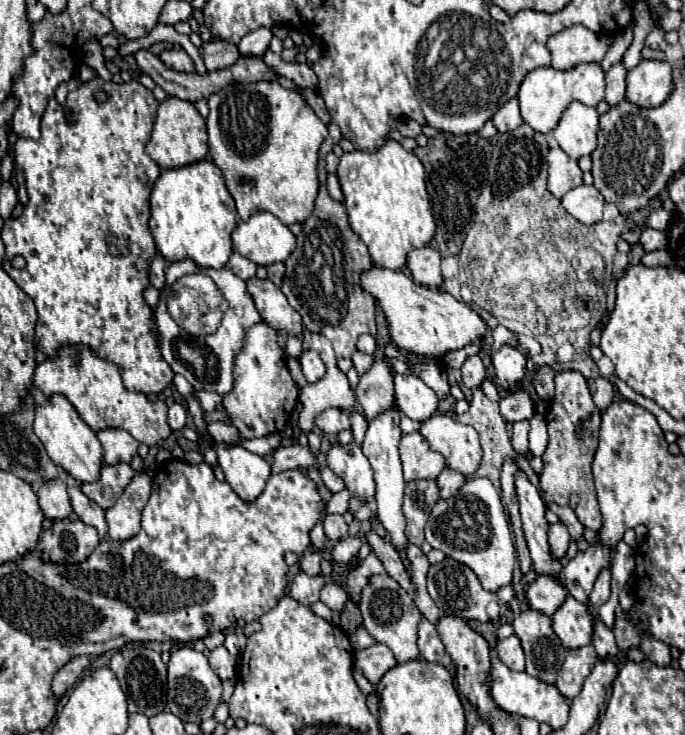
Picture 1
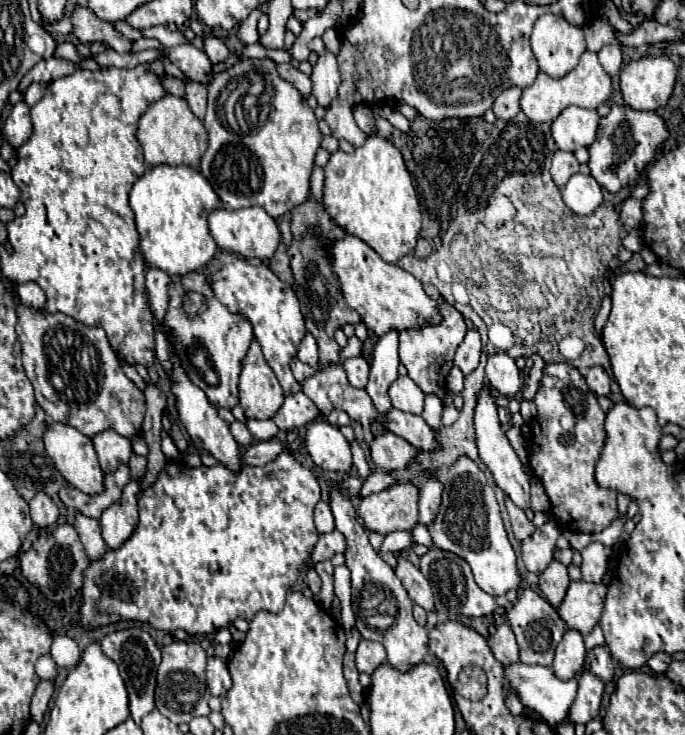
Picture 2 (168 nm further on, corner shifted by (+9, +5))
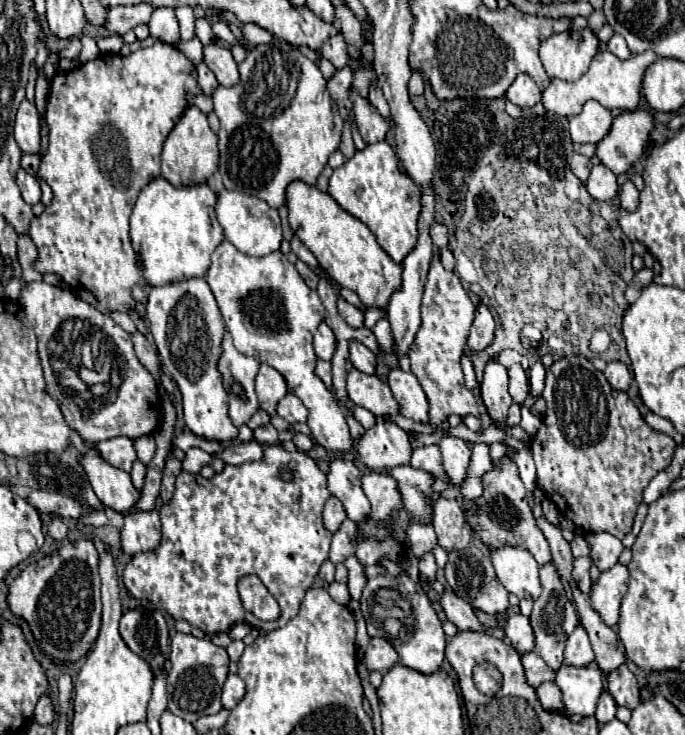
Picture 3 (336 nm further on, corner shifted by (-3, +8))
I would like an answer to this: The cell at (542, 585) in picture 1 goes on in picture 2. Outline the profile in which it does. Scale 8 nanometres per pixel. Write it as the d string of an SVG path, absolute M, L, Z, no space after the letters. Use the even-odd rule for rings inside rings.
M552 561L540 575L538 575L538 589L542 591L544 599L552 605L552 607L558 607L560 601L564 599L564 593L570 585L570 579L568 579L568 569L566 565L558 563L558 561Z

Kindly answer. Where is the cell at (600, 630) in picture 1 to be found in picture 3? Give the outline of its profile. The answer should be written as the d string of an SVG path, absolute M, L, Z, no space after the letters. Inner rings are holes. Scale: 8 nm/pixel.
M620 666L620 670L608 674L608 690L618 702L618 706L626 706L628 710L634 710L636 706L642 704L640 686L636 682L636 676L628 670L628 666Z

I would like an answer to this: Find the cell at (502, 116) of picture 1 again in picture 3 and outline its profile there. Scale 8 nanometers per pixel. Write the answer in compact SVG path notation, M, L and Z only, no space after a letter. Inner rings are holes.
M518 74L516 80L512 82L512 86L506 90L506 98L522 108L538 104L540 96L542 94L540 94L536 82L528 74Z

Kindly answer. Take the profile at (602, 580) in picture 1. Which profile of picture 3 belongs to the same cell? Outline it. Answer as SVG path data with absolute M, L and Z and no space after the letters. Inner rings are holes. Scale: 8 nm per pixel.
M608 532L586 534L586 540L590 544L590 558L600 572L612 568L618 562L620 552L624 550L624 544Z

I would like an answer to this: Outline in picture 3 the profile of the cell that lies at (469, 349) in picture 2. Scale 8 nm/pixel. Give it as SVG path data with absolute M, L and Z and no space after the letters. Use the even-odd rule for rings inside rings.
M478 302L476 316L470 326L470 334L468 334L466 344L470 350L484 350L492 342L492 338L494 338L494 318L492 318L488 306Z

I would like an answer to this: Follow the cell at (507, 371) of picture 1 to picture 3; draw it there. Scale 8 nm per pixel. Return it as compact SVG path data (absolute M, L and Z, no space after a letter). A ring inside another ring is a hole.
M512 364L508 368L508 374L510 374L510 396L516 404L524 404L526 396L530 394L530 384L528 384L528 378L526 378L526 372L522 370L520 364Z

